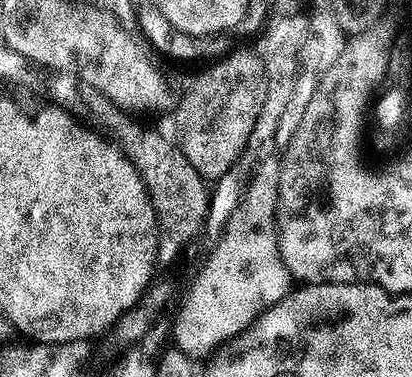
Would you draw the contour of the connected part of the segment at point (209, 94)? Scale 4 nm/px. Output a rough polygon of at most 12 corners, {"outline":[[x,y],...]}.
{"outline":[[225,53],[176,104],[175,142],[216,181],[250,146],[268,85]]}

